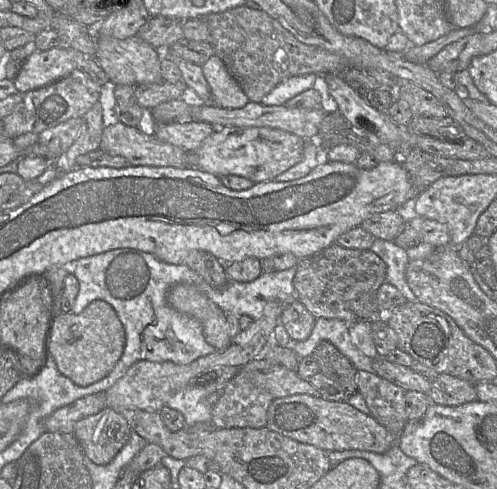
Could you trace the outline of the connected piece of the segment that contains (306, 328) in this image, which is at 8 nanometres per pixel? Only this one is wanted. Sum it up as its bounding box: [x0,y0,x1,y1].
[279,301,315,342]

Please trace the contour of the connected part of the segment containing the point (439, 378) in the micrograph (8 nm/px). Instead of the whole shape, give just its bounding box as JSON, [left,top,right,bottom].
[429,374,478,406]

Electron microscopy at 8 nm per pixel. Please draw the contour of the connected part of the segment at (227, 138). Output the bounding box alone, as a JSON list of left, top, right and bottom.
[189,127,305,184]

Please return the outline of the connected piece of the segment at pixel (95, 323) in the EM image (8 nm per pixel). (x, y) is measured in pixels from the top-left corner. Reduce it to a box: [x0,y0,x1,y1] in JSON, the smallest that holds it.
[49,300,125,387]

